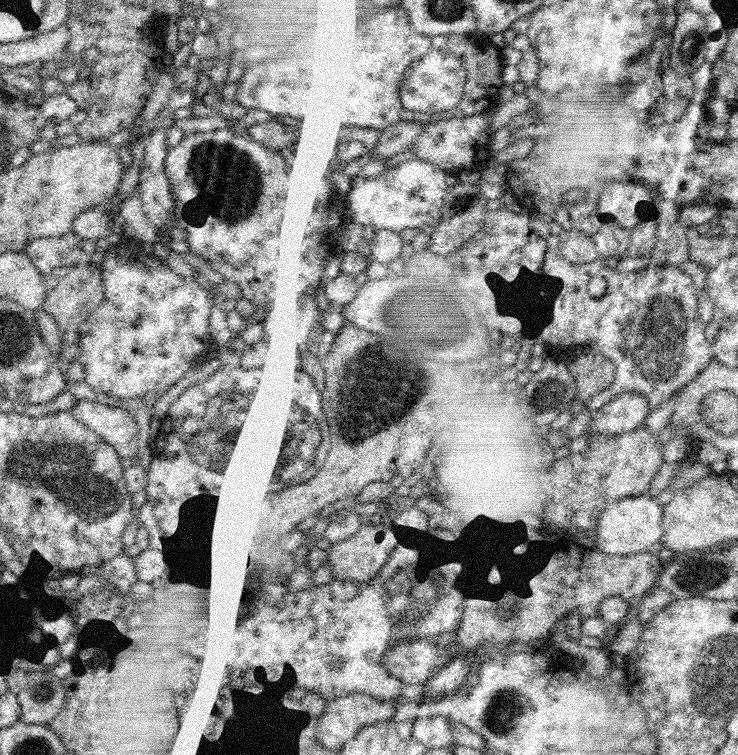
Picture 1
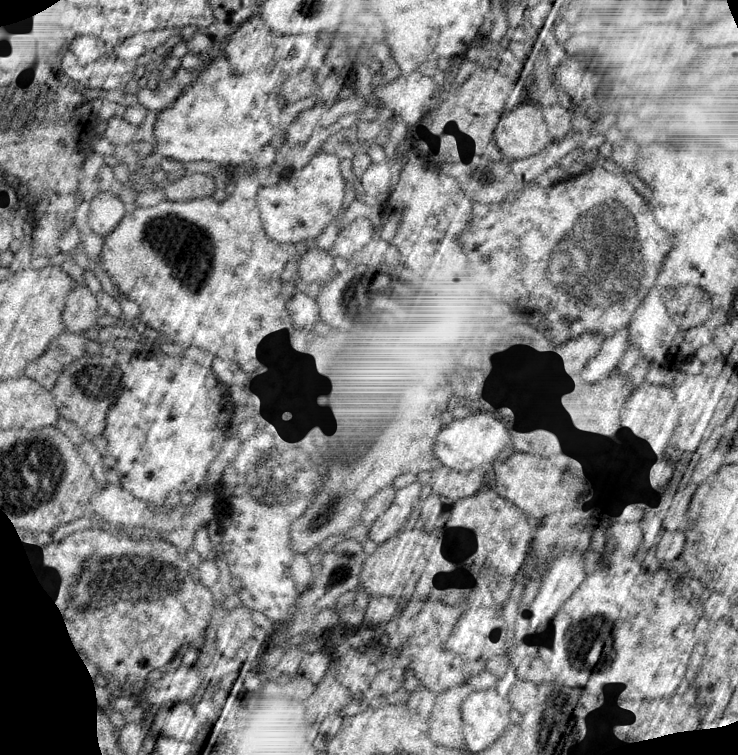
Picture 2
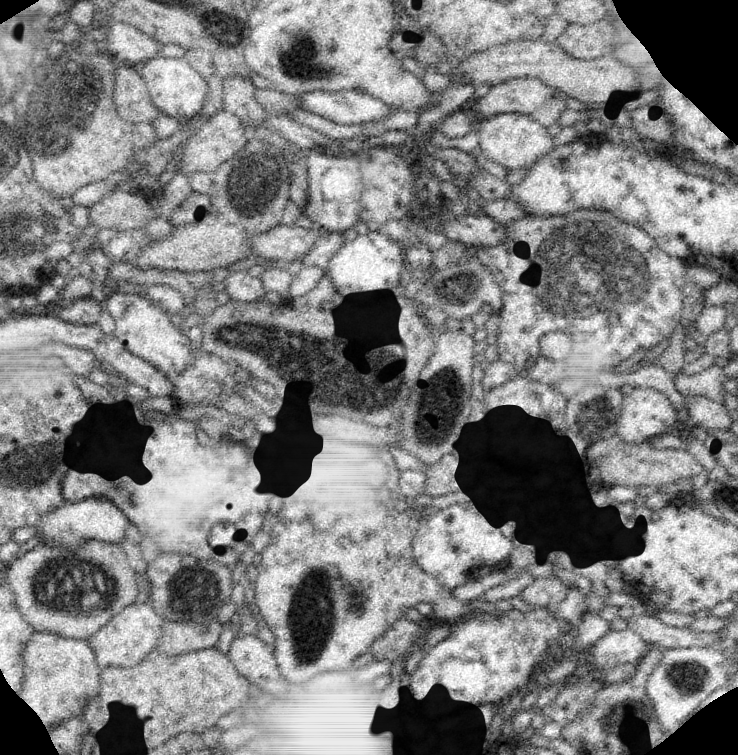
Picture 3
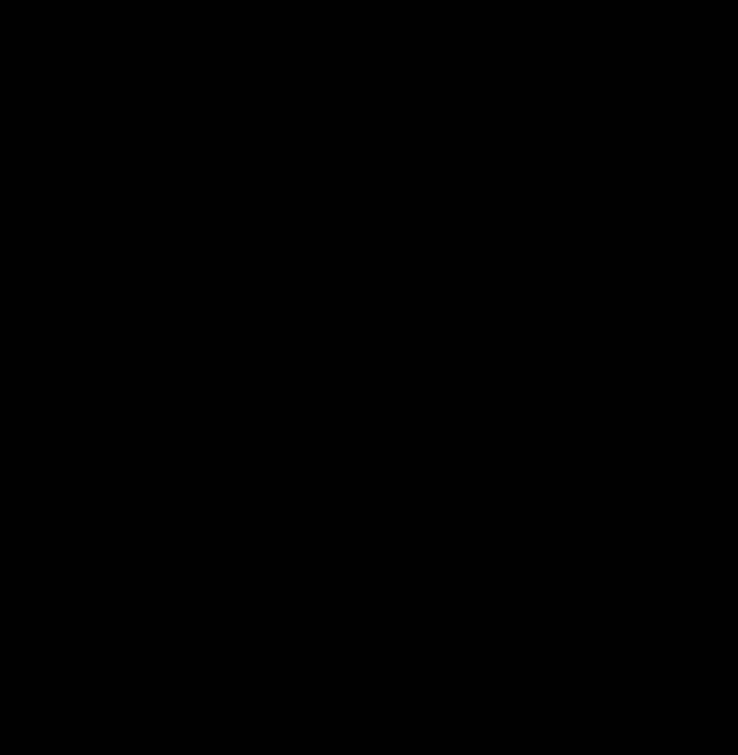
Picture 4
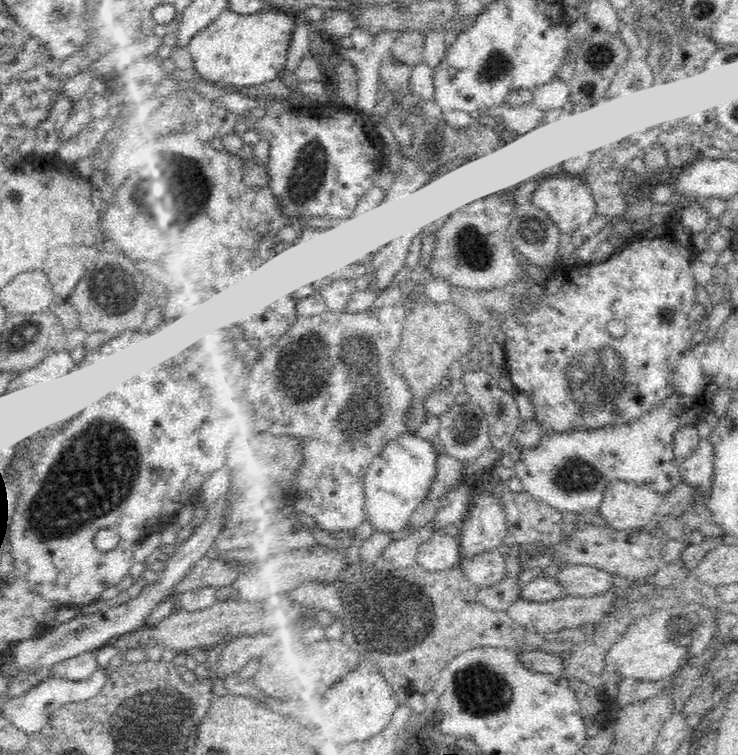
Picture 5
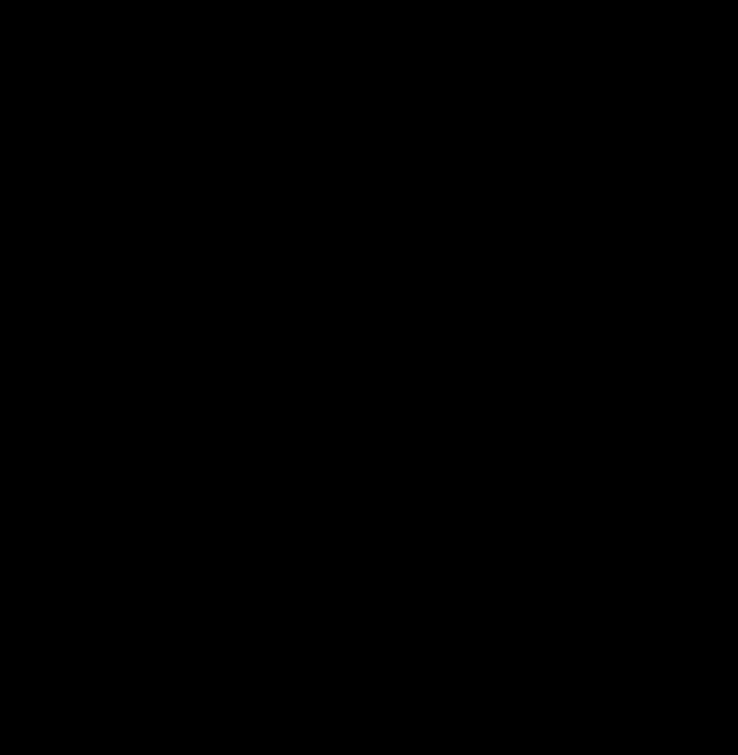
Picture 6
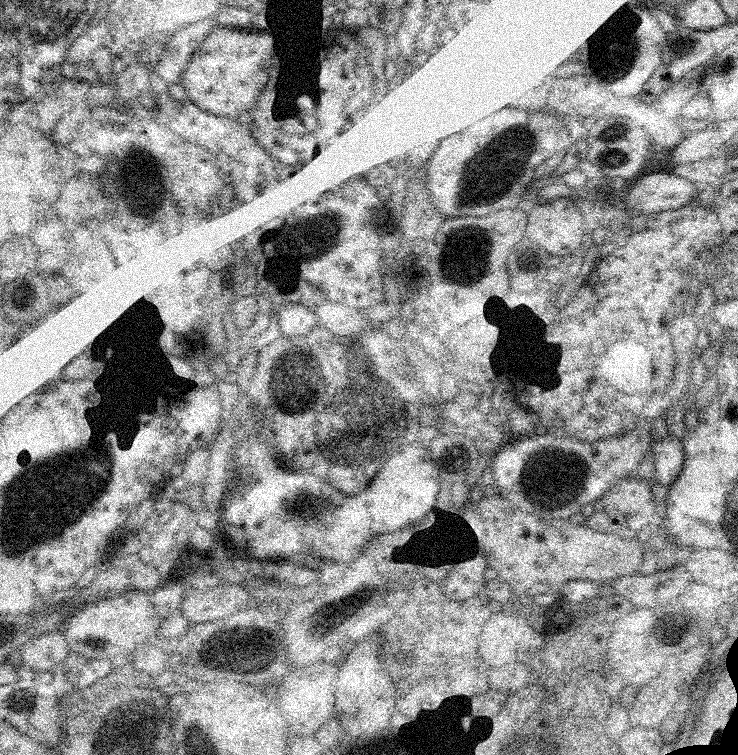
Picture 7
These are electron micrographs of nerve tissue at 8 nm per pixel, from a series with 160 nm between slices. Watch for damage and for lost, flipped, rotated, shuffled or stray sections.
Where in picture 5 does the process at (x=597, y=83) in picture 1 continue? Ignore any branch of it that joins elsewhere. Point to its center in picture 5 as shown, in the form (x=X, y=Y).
(x=518, y=41)

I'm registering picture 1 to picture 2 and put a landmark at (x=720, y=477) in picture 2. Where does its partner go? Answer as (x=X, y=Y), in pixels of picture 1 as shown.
(x=681, y=597)

